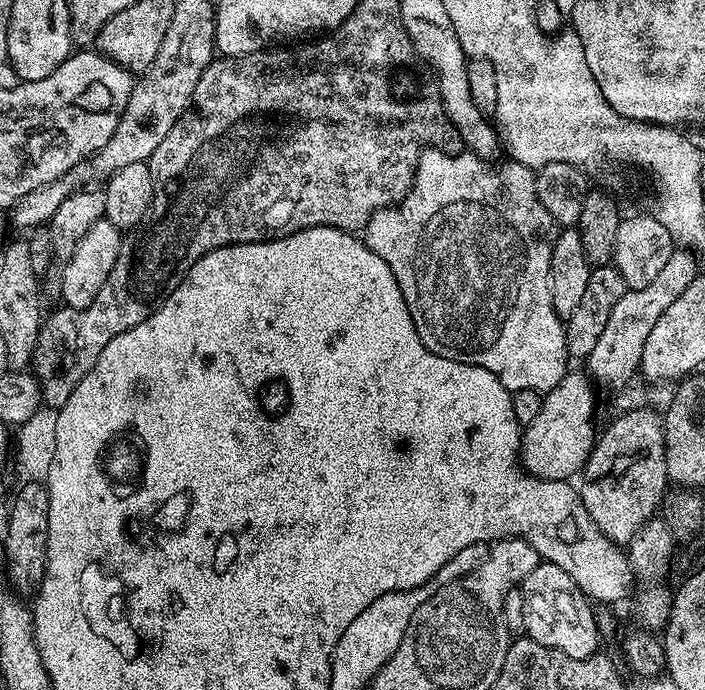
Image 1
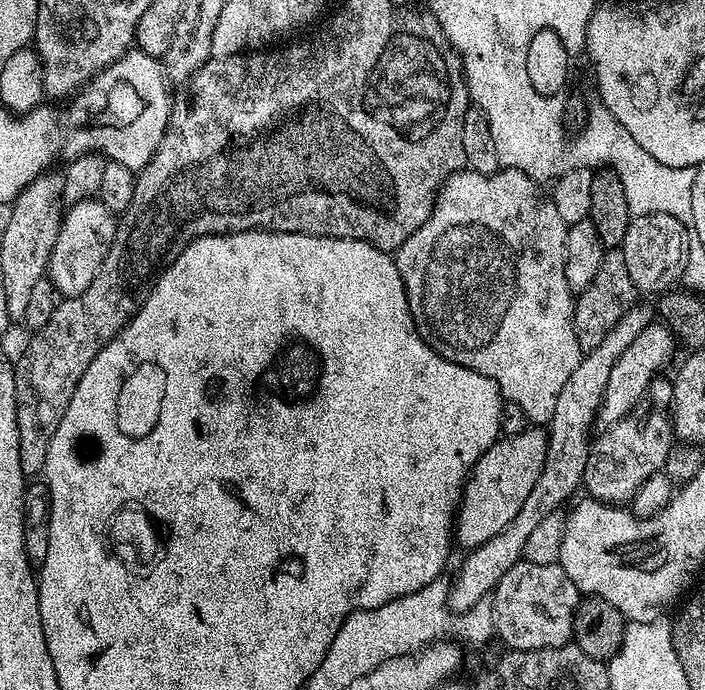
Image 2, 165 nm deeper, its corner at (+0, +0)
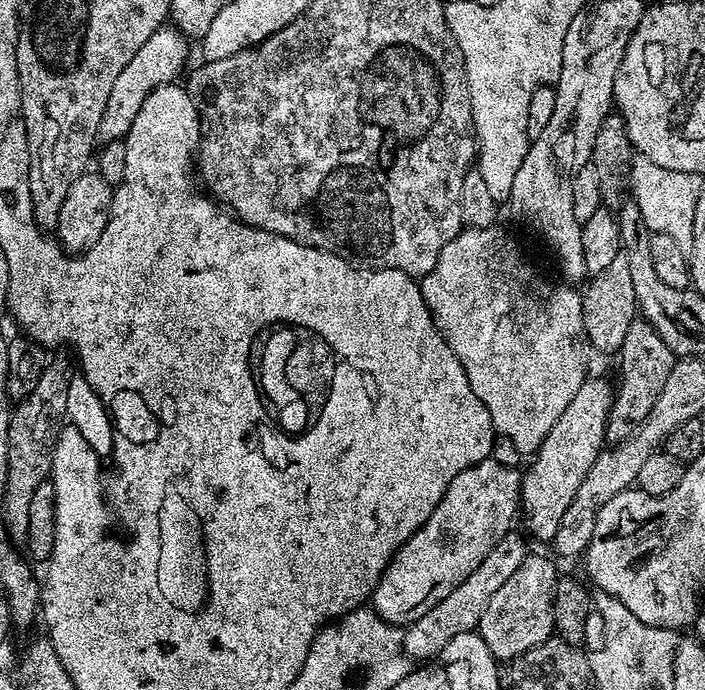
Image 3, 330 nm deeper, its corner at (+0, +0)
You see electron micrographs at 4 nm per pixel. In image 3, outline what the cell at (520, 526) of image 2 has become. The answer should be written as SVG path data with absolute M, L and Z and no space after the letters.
M507 532L502 542L498 542L498 546L494 546L494 550L490 550L490 554L482 558L482 562L474 569L474 574L470 574L470 578L466 578L462 586L450 590L450 594L446 594L446 598L442 598L438 606L430 606L430 610L426 610L422 618L403 629L405 656L416 662L427 662L444 649L446 642L458 638L458 634L479 629L482 610L486 610L490 598L494 598L495 592L514 575L514 570L518 570L518 566L522 566L522 562L530 554L529 541L523 535L520 537L518 532Z

